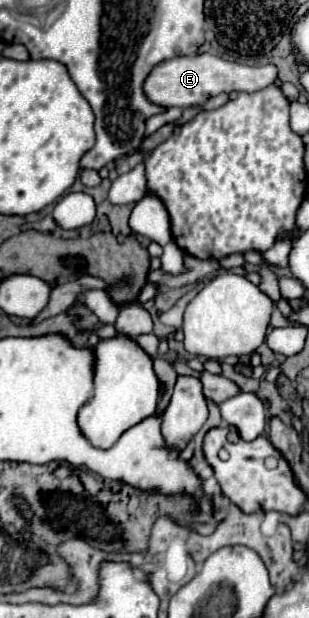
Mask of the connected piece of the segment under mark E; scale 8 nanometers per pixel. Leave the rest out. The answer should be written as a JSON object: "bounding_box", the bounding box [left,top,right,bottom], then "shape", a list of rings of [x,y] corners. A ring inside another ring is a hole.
{"bounding_box":[143,53,277,107],"shape":[[[203,53],[203,55],[173,57],[173,59],[161,61],[147,75],[143,83],[143,93],[151,103],[159,107],[193,107],[193,105],[203,105],[209,97],[215,97],[219,93],[231,93],[231,91],[253,93],[275,81],[277,81],[275,65],[247,67],[241,63],[223,61],[221,57],[211,53]]]}

